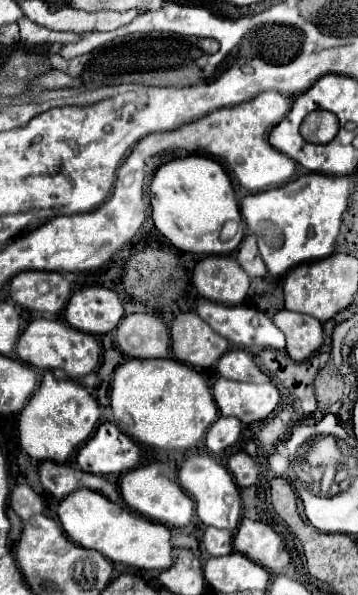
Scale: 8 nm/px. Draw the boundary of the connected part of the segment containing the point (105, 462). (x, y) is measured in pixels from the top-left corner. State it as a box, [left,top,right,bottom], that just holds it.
[77,423,139,475]

